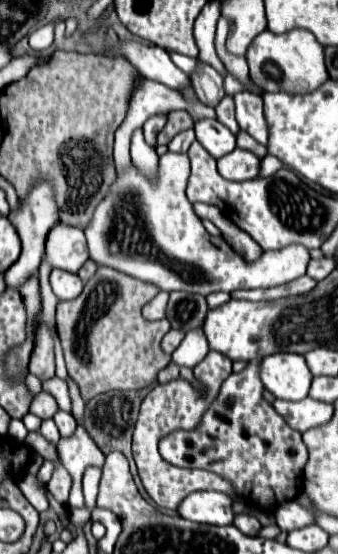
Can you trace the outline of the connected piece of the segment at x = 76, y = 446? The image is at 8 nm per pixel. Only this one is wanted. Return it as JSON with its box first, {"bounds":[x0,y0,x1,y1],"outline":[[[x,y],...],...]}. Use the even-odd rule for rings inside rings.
{"bounds":[57,426,103,508],"outline":[[[77,426],[77,430],[71,436],[59,440],[57,452],[59,452],[61,464],[67,468],[67,472],[73,478],[69,506],[83,508],[85,506],[85,498],[83,498],[83,490],[81,490],[83,472],[87,466],[101,466],[103,452],[97,448],[97,444],[89,438],[89,434],[81,426]]]}

